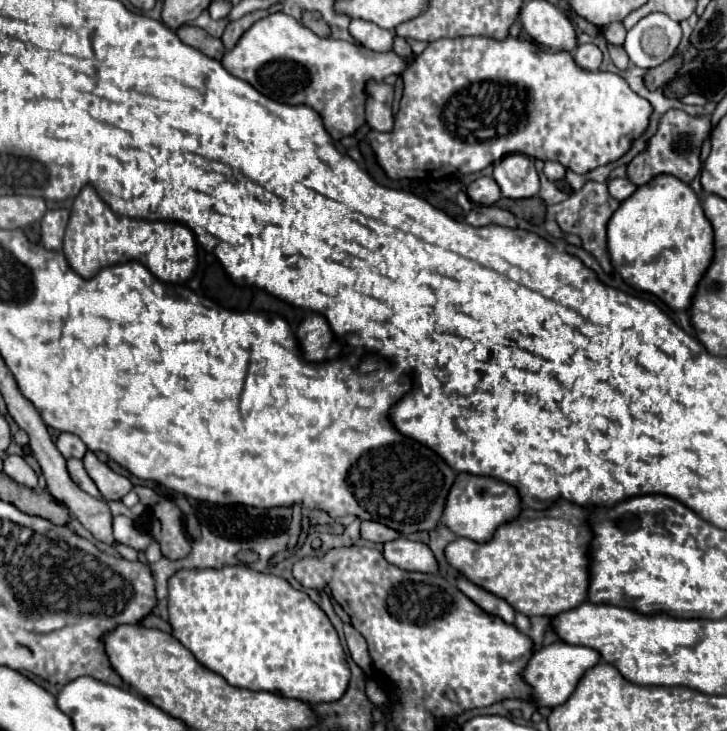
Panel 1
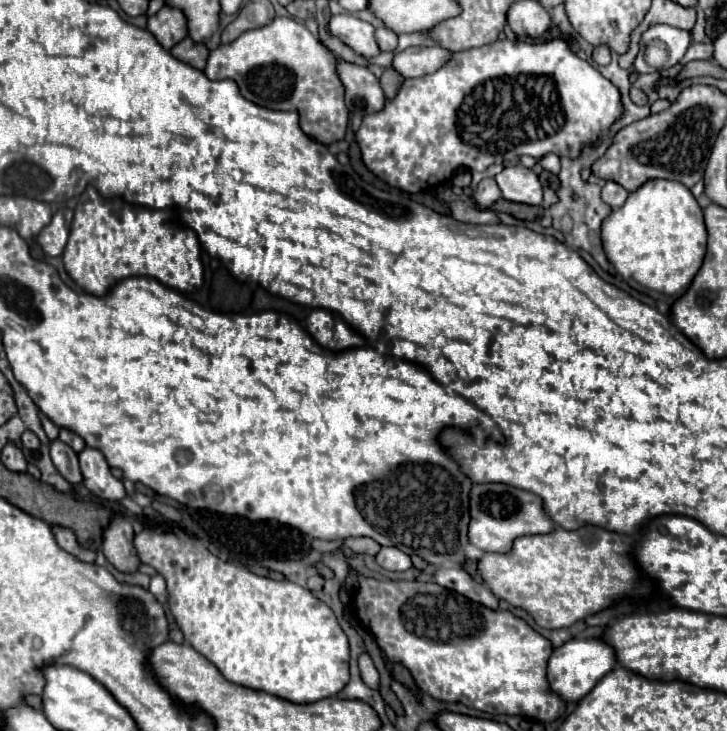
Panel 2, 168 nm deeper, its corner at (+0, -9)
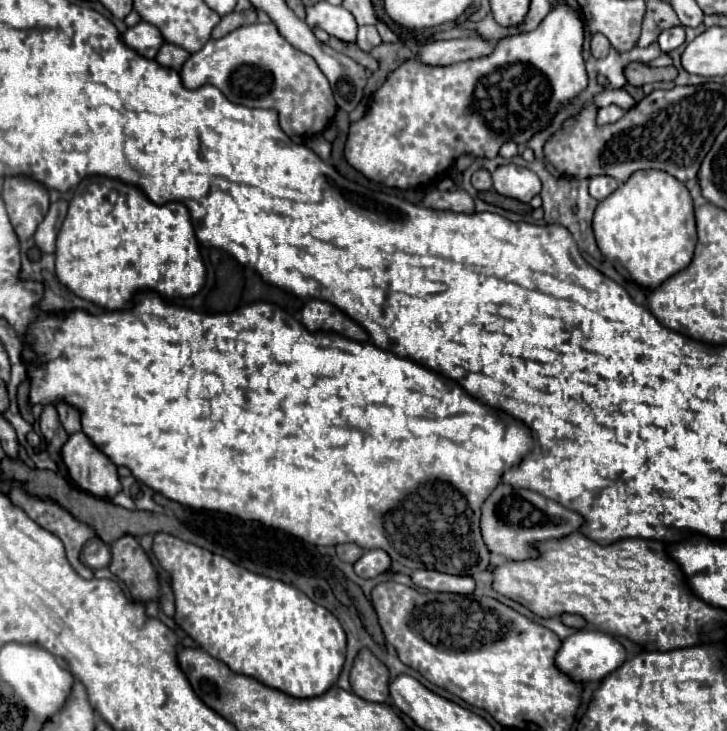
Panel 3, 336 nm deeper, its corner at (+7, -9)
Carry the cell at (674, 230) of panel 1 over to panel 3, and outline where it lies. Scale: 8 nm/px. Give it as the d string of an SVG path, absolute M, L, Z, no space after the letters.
M638 170L624 184L604 198L594 212L594 236L600 252L618 268L626 268L634 282L642 288L654 288L666 278L674 276L678 270L684 270L694 254L696 246L696 224L694 224L694 206L688 188L678 182L674 176L662 170Z

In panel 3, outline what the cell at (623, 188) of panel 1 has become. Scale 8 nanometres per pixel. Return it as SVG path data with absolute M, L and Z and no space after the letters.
M594 176L590 178L590 194L596 200L604 200L608 194L612 194L618 188L618 180L610 178L610 176Z

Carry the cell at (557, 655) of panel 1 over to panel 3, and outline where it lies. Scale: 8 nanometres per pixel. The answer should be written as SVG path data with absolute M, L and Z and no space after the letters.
M578 630L572 636L568 636L562 642L562 648L556 654L556 666L572 676L578 682L592 682L592 680L602 680L610 672L614 672L622 662L626 660L626 650L624 646L610 634L598 632L598 630Z

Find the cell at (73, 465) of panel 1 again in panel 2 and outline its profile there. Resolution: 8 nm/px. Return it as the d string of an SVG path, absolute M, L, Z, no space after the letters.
M55 440L51 444L51 460L57 468L57 472L69 482L69 484L75 484L79 486L83 482L83 474L79 470L79 460L77 460L77 454L67 446L63 444L61 440Z

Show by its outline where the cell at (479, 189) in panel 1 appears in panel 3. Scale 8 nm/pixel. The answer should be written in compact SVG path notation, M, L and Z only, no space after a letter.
M484 168L476 170L476 172L472 174L472 186L474 186L476 190L490 190L490 188L492 188L490 172L488 172L488 170L484 170Z

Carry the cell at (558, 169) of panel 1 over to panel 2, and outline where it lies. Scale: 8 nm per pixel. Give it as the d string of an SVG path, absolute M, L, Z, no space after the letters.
M555 154L543 156L543 158L539 160L539 166L541 166L543 170L551 172L551 174L559 174L559 170L561 170L561 162L559 162L559 158L557 158Z

